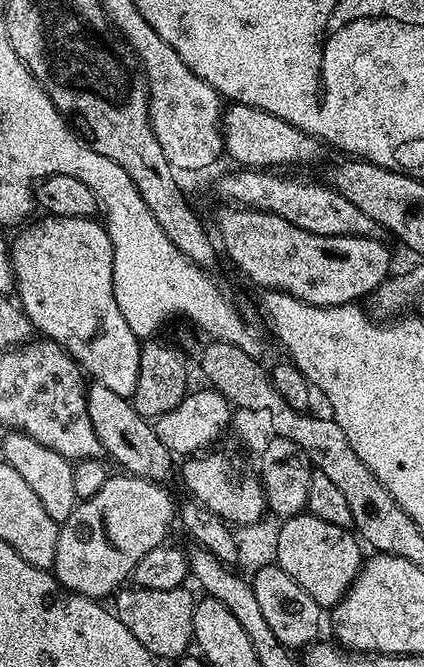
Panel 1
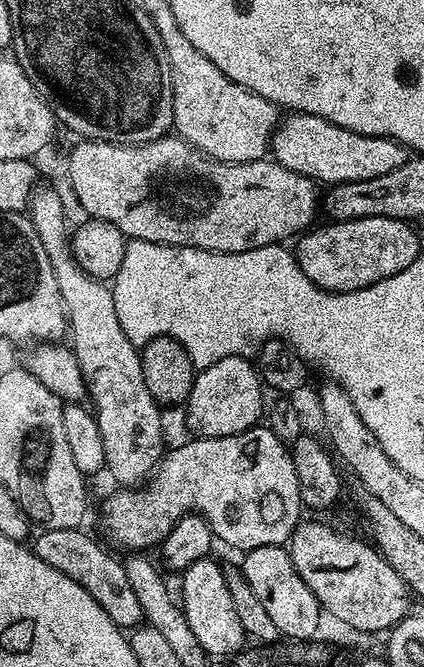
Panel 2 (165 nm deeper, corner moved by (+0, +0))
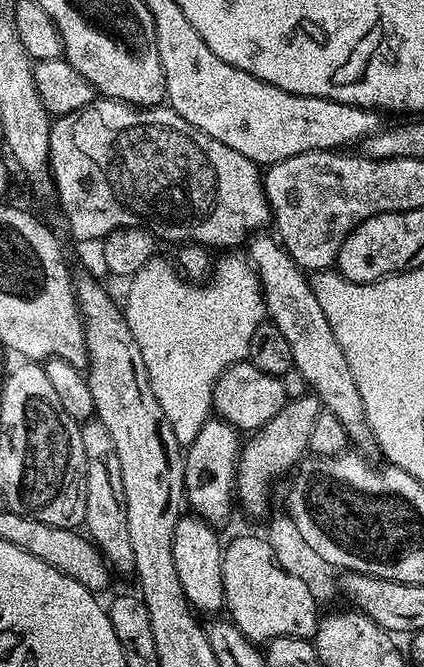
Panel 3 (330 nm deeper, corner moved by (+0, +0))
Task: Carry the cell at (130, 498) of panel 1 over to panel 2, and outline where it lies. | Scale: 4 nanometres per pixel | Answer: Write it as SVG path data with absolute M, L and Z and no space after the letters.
M257 426L242 434L214 438L188 438L185 444L169 451L160 462L151 477L149 492L140 492L139 487L124 486L104 504L104 526L108 536L124 550L155 549L164 541L166 534L183 516L192 513L203 516L204 521L212 527L212 535L217 541L229 544L232 548L240 548L246 553L258 546L287 545L292 539L292 531L301 523L302 505L298 490L298 474L294 474L292 453L267 426Z

